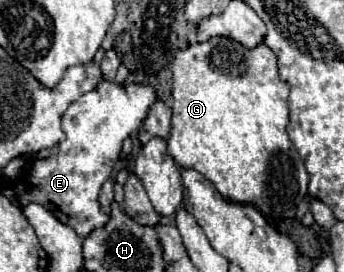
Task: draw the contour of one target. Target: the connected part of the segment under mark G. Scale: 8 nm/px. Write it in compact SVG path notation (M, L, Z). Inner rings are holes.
M211 37L205 43L195 43L189 45L187 49L179 51L175 61L173 61L173 127L171 127L171 135L167 139L167 153L173 157L173 161L183 167L183 169L195 169L199 171L203 177L207 177L215 189L219 193L223 193L225 199L235 201L235 203L249 203L255 205L267 219L273 221L281 221L281 219L293 219L297 213L297 205L303 201L303 197L307 195L307 183L309 183L309 175L305 171L305 165L297 153L297 149L293 147L293 143L287 137L287 125L289 125L289 105L287 105L287 97L289 97L289 87L287 83L283 83L277 75L277 57L275 53L265 47L263 43L259 43L259 47L255 49L247 49L241 43L227 39L227 37Z

